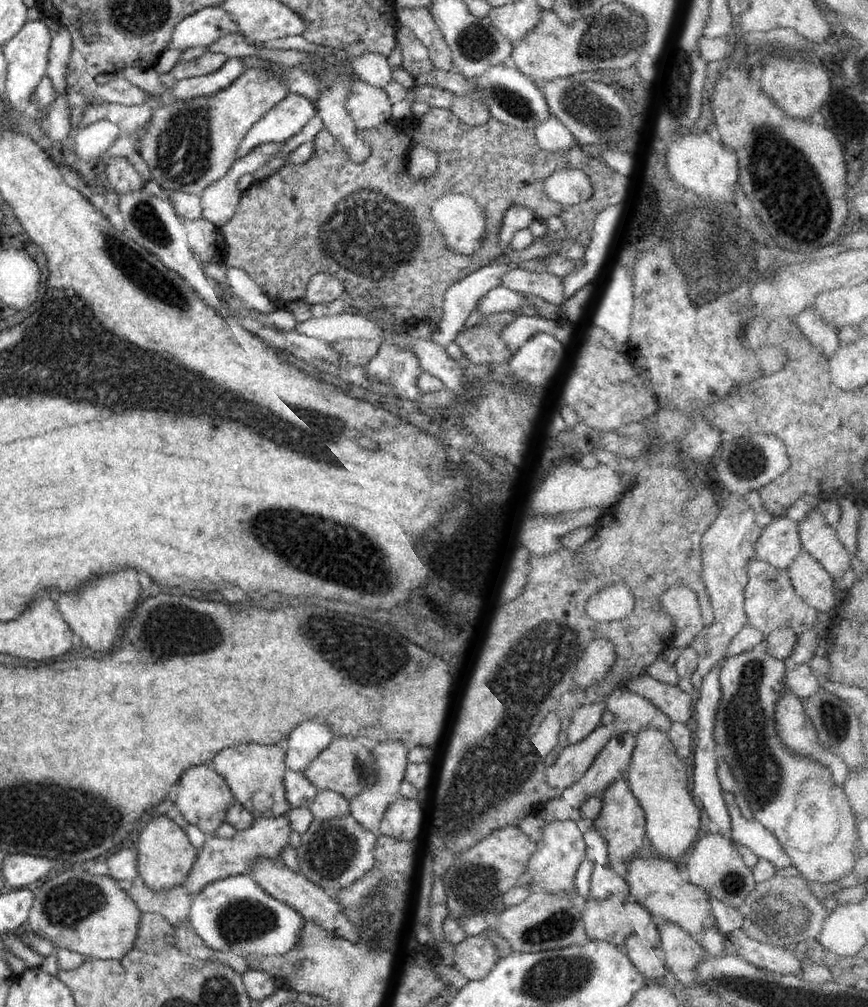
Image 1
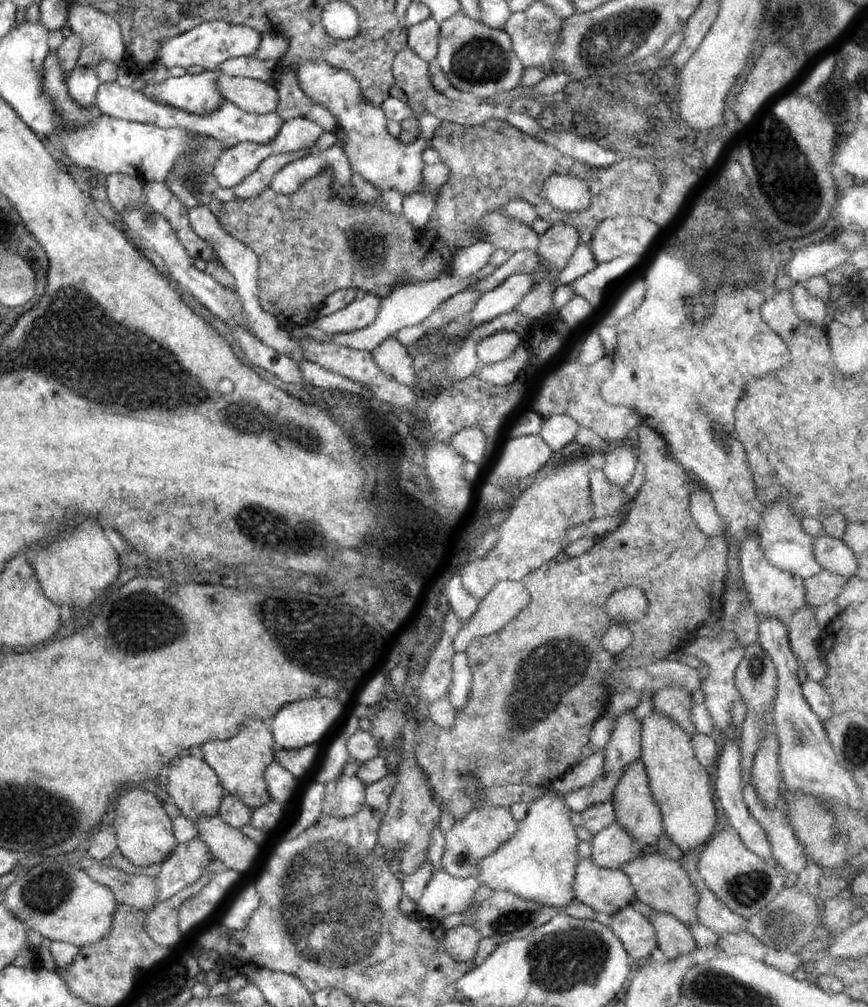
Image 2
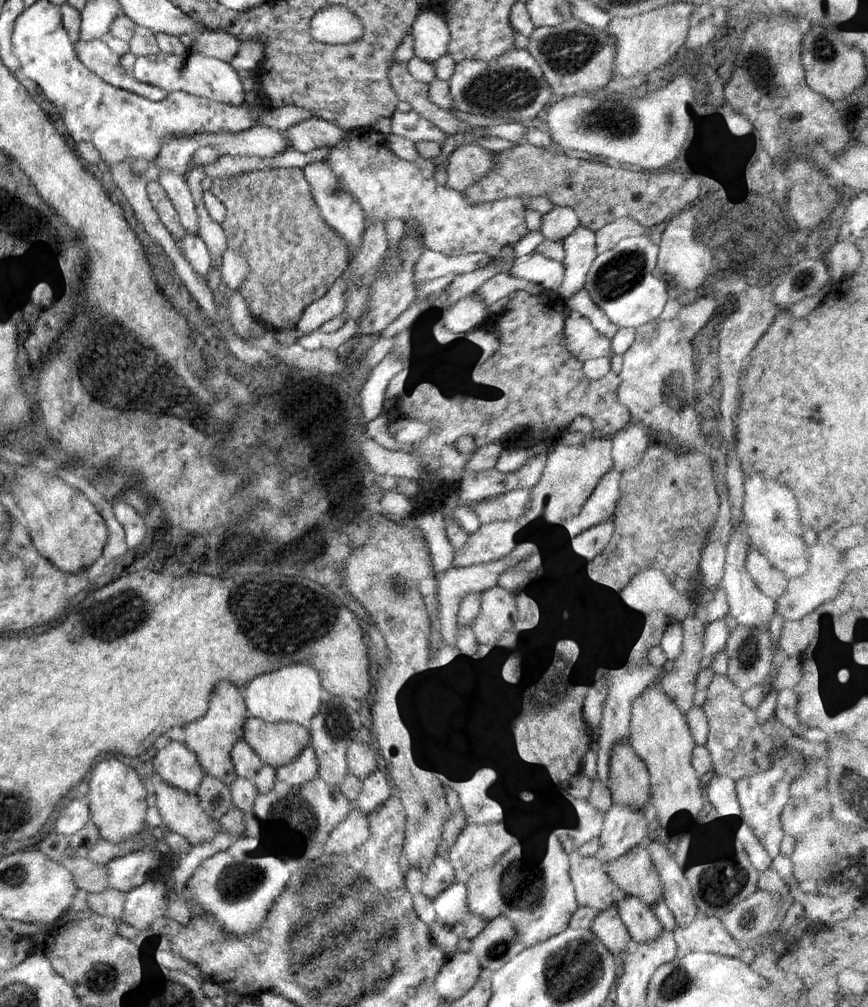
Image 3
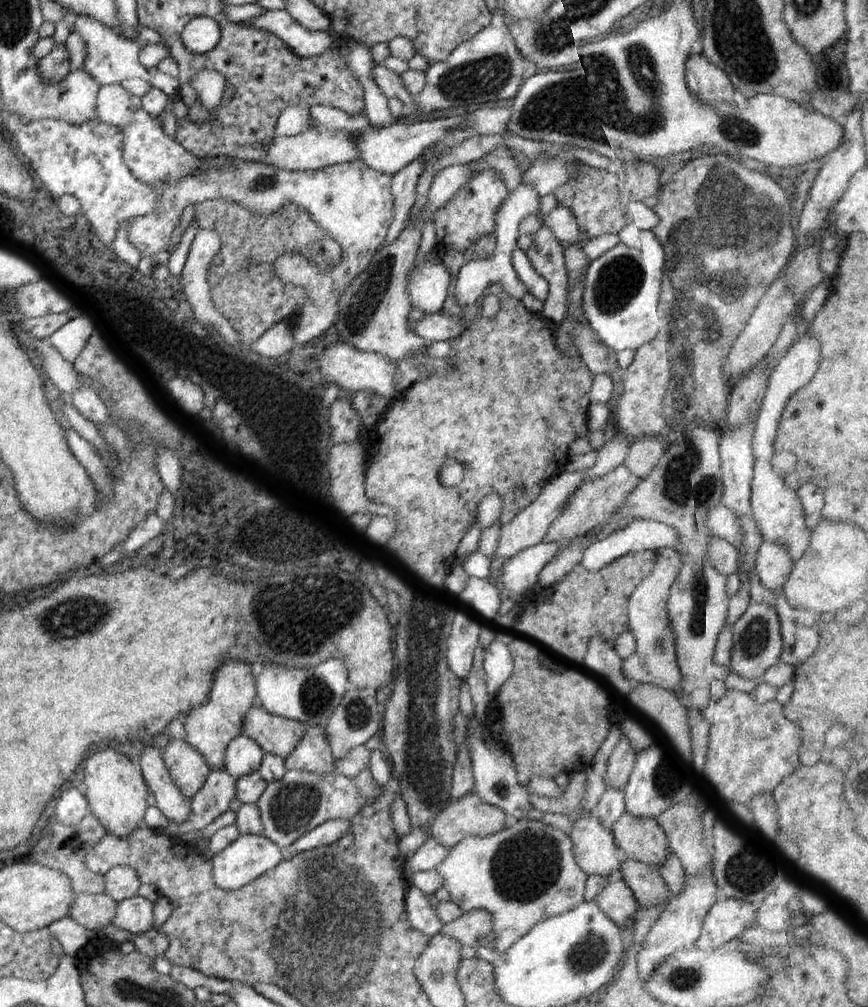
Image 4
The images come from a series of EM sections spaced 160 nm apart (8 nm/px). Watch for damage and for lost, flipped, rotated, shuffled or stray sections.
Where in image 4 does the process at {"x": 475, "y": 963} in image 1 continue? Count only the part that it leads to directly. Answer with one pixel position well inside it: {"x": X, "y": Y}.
{"x": 436, "y": 968}

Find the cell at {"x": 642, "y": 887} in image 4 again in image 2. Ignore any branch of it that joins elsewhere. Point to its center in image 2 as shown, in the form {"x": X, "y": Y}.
{"x": 676, "y": 939}

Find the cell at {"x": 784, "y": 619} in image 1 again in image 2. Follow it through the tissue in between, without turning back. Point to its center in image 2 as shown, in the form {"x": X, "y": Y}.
{"x": 774, "y": 593}

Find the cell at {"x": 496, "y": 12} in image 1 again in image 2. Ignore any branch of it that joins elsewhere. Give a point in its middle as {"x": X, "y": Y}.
{"x": 533, "y": 34}

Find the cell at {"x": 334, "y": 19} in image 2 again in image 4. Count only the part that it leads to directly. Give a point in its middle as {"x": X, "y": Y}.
{"x": 305, "y": 42}

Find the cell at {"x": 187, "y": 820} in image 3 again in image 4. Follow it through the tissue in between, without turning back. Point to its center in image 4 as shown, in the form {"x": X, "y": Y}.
{"x": 172, "y": 802}

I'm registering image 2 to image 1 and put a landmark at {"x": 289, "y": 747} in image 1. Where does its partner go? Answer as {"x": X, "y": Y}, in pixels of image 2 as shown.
{"x": 282, "y": 743}

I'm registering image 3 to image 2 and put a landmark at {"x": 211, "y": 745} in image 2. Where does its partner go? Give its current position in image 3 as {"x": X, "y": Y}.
{"x": 197, "y": 732}

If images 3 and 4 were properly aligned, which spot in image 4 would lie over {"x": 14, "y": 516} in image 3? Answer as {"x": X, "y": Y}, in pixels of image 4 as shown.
{"x": 6, "y": 503}

